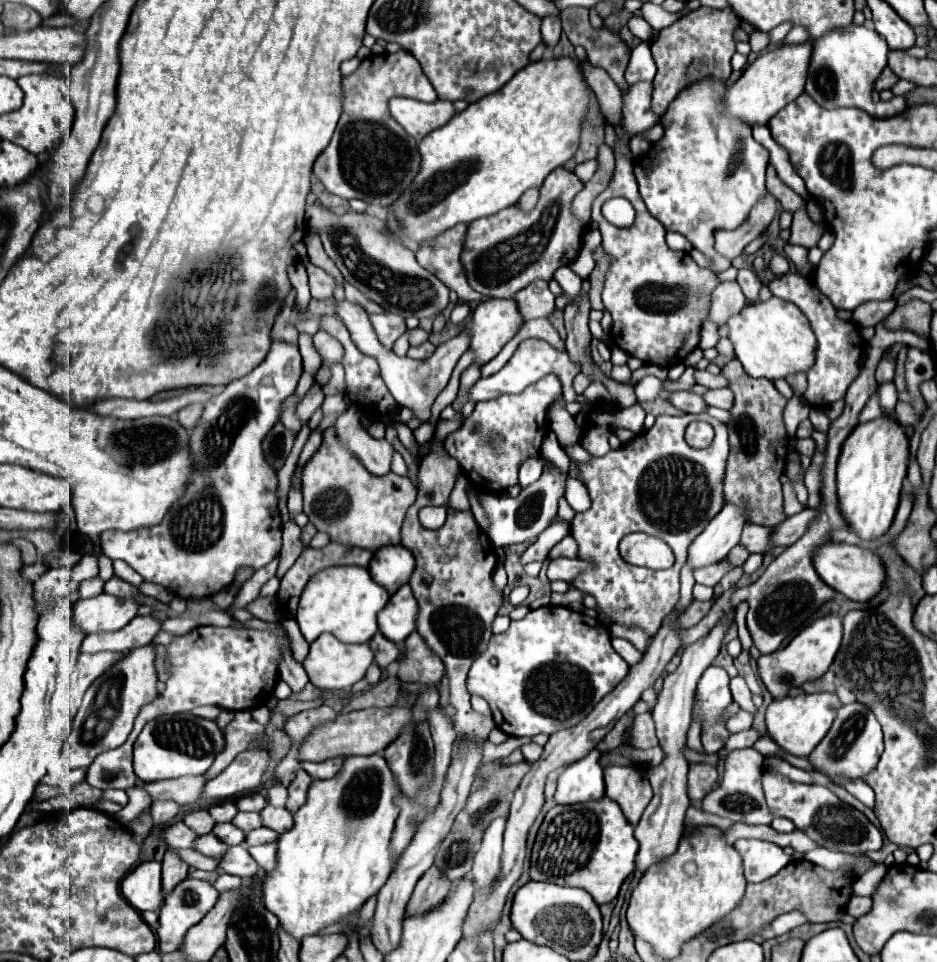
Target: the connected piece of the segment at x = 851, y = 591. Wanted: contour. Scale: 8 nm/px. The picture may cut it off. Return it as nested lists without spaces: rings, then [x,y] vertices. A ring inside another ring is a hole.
[[[826,543],[820,549],[816,549],[814,569],[834,591],[860,603],[866,603],[872,597],[876,597],[886,581],[886,569],[882,559],[870,549],[862,549],[848,543]]]

